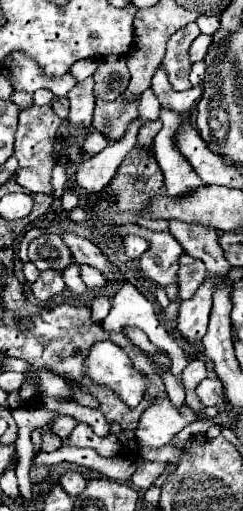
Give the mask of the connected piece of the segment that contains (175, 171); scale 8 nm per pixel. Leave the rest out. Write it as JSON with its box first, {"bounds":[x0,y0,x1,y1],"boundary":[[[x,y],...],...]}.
{"bounds":[153,110,203,196],"boundary":[[[161,110],[159,120],[163,122],[159,134],[153,142],[153,154],[163,170],[167,196],[181,196],[197,186],[203,186],[203,182],[197,178],[195,170],[189,166],[189,162],[173,148],[173,134],[179,124],[179,116],[171,110]]]}

